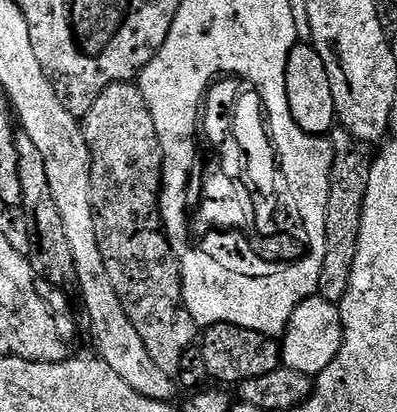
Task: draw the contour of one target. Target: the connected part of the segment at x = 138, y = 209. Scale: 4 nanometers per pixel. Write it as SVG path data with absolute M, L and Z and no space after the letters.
M118 81L115 85L109 85L92 103L92 107L87 111L81 126L88 151L91 152L91 209L92 215L95 217L96 239L99 240L104 264L108 269L108 274L112 277L112 284L119 296L120 303L123 304L128 319L132 321L132 325L140 333L140 338L144 341L144 347L152 355L153 362L161 370L171 375L177 374L180 359L184 359L187 349L195 344L196 333L194 337L194 332L196 332L196 326L192 315L186 310L186 304L182 301L182 276L178 270L178 261L174 258L170 241L162 230L162 210L158 207L158 198L162 195L162 152L160 151L160 139L156 135L156 123L152 123L152 111L148 111L148 103L144 103L144 95L138 89L137 84Z

